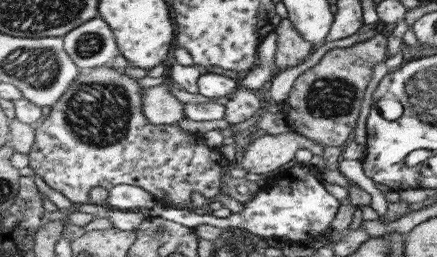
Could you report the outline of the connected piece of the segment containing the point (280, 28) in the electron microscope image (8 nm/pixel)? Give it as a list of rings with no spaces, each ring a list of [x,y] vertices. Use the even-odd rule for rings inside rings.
[[[282,18],[271,32],[275,33],[274,63],[281,70],[303,62],[314,48],[292,27],[288,18]]]

